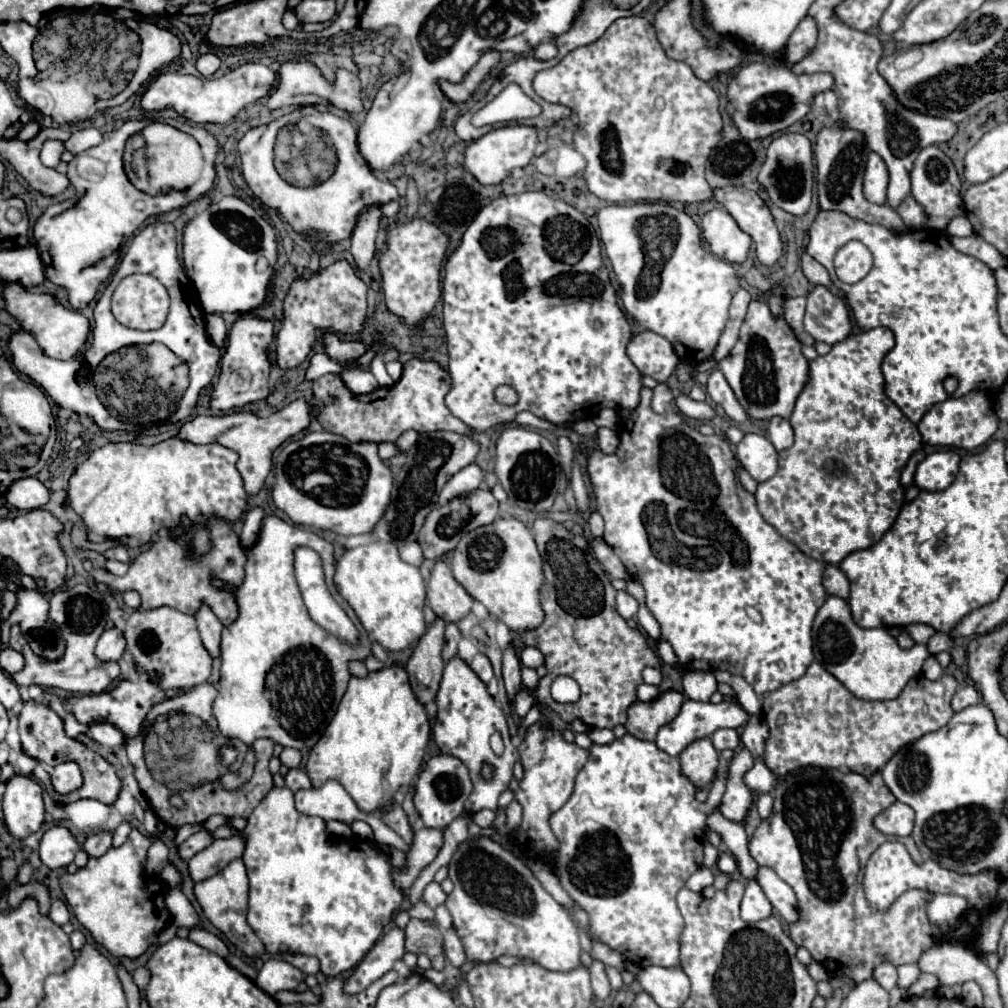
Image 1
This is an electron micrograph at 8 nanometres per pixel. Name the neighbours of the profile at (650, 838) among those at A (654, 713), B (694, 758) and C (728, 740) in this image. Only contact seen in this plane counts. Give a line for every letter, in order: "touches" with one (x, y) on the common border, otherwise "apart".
A: touches (639, 737)
B: touches (685, 775)
C: touches (728, 749)

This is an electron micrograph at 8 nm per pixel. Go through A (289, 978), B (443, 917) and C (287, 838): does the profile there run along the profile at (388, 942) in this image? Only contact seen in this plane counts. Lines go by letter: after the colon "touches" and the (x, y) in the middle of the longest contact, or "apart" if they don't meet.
A: apart
B: apart
C: touches (366, 952)

